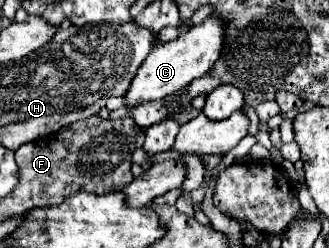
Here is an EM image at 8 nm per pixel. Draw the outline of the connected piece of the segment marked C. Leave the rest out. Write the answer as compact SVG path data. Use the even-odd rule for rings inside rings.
M208 17L200 25L192 27L188 33L180 33L176 41L170 41L162 47L152 49L152 53L146 57L146 61L140 65L134 81L130 83L128 91L124 93L124 105L126 107L138 107L148 101L158 101L168 95L178 93L184 89L192 79L202 77L208 73L208 69L216 63L220 57L220 49L224 45L224 27L222 19Z

